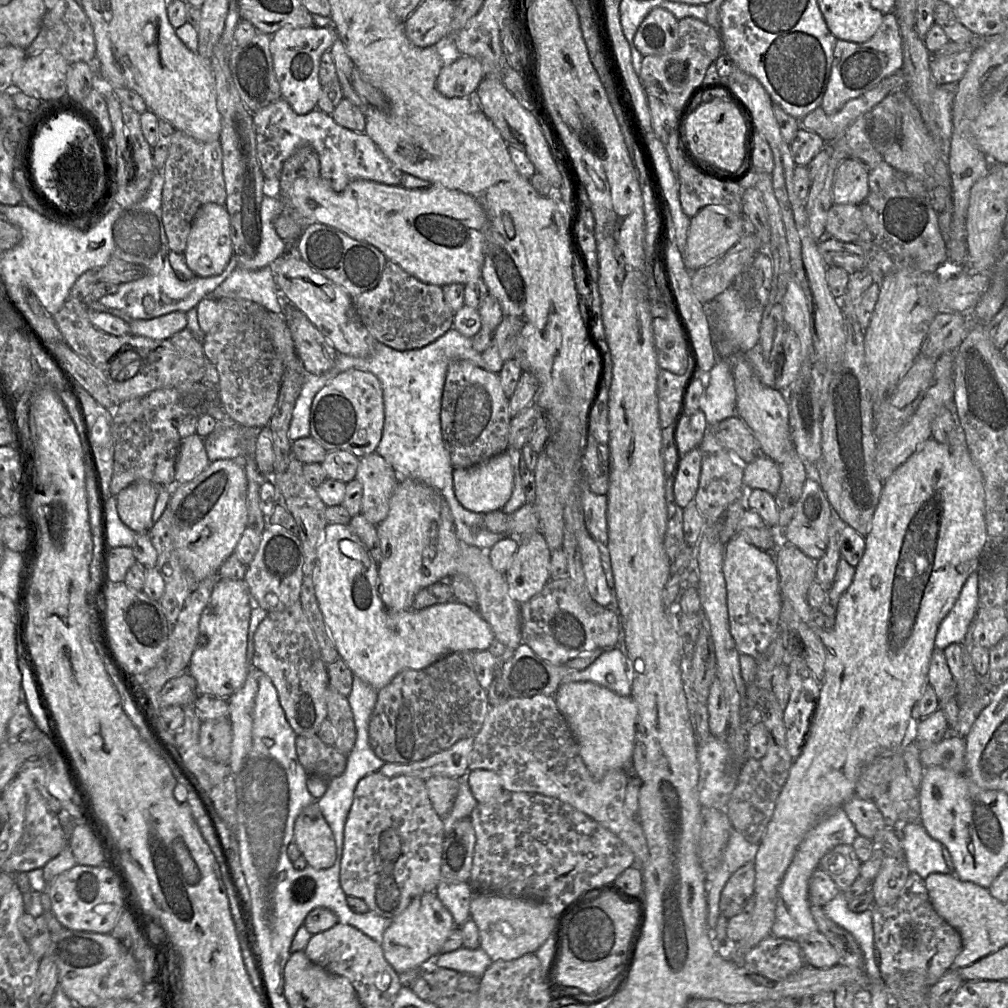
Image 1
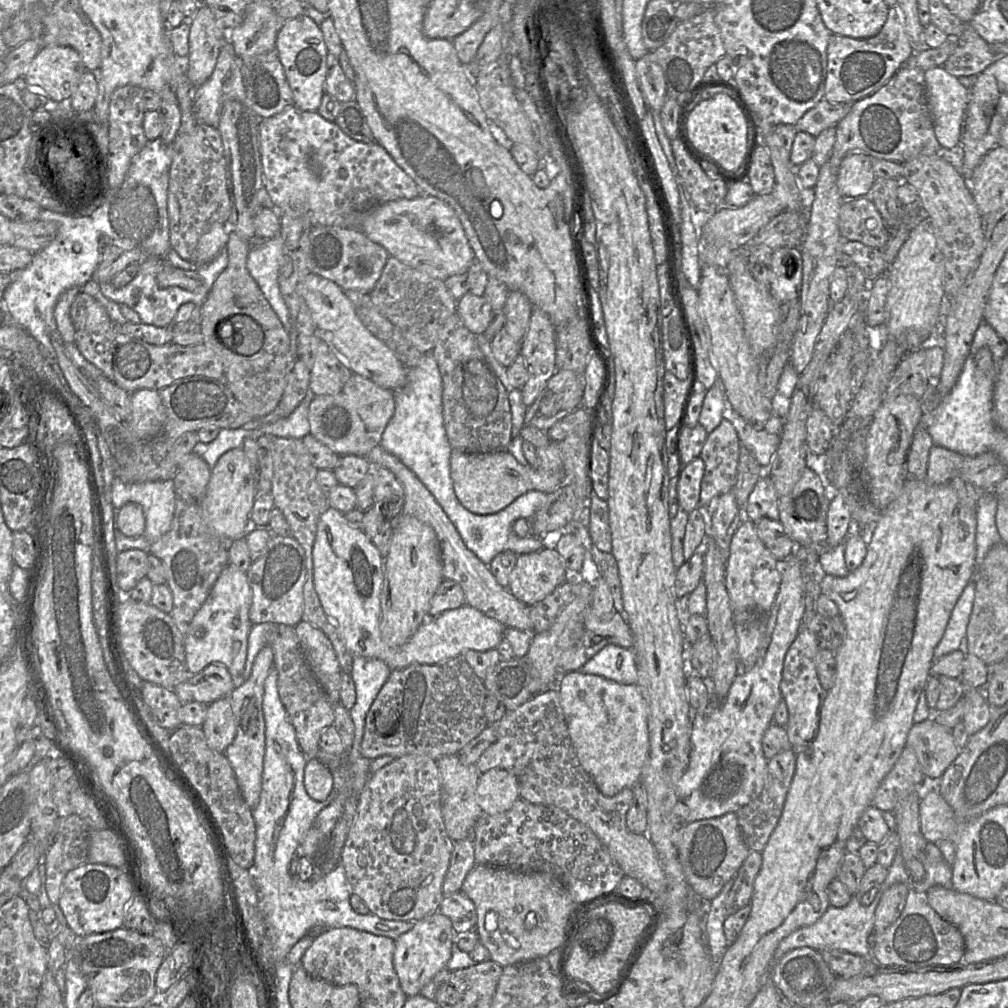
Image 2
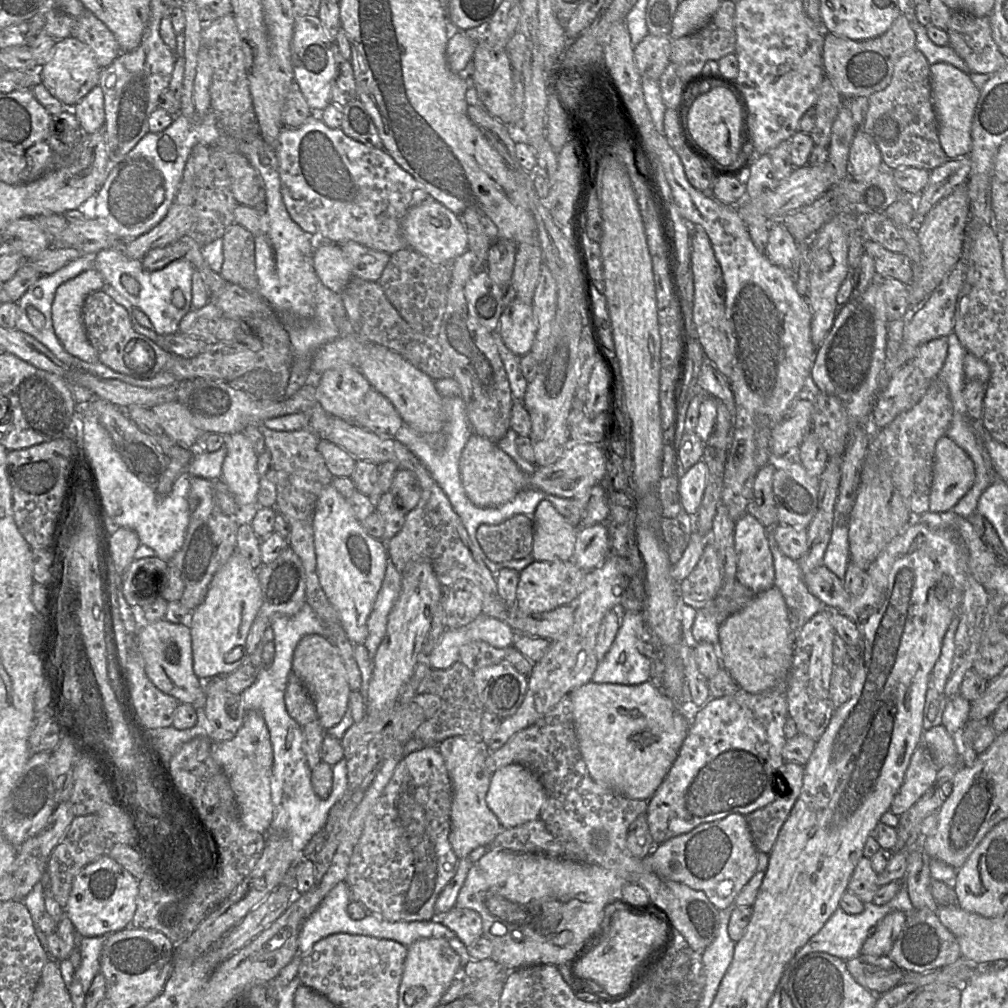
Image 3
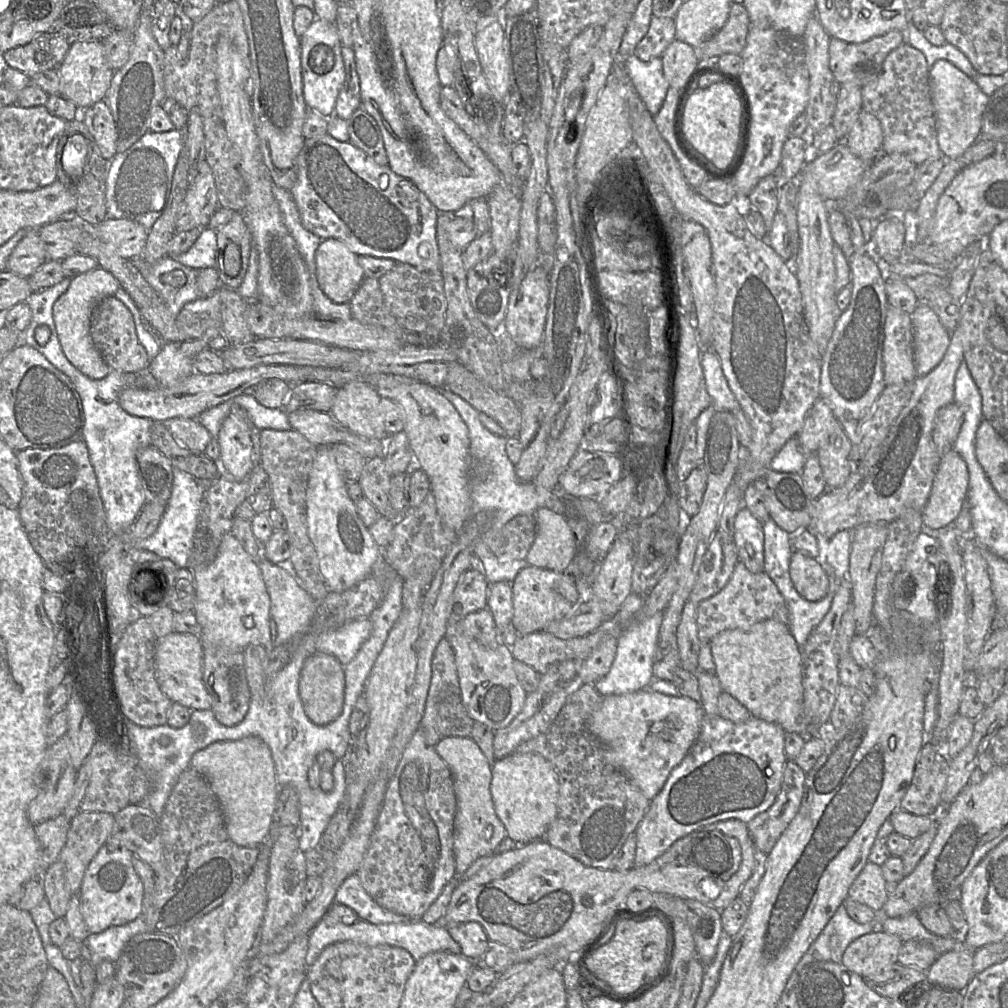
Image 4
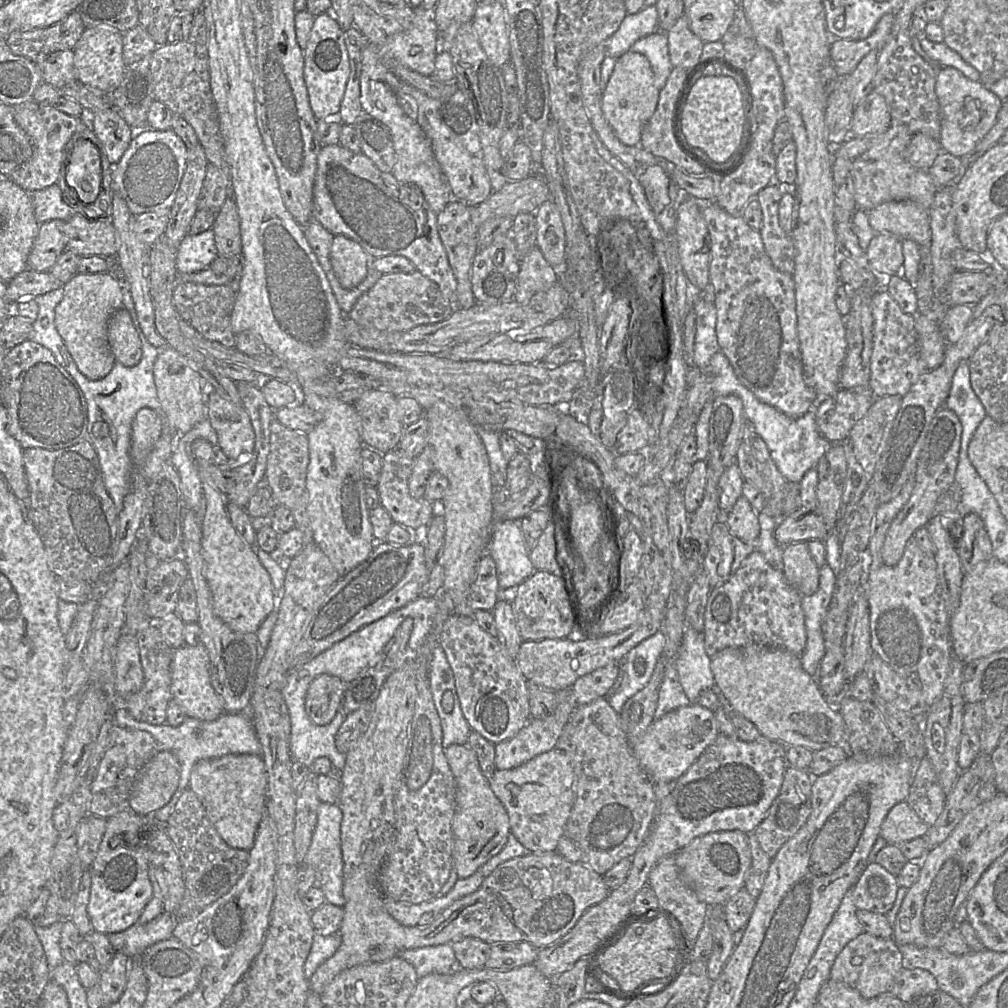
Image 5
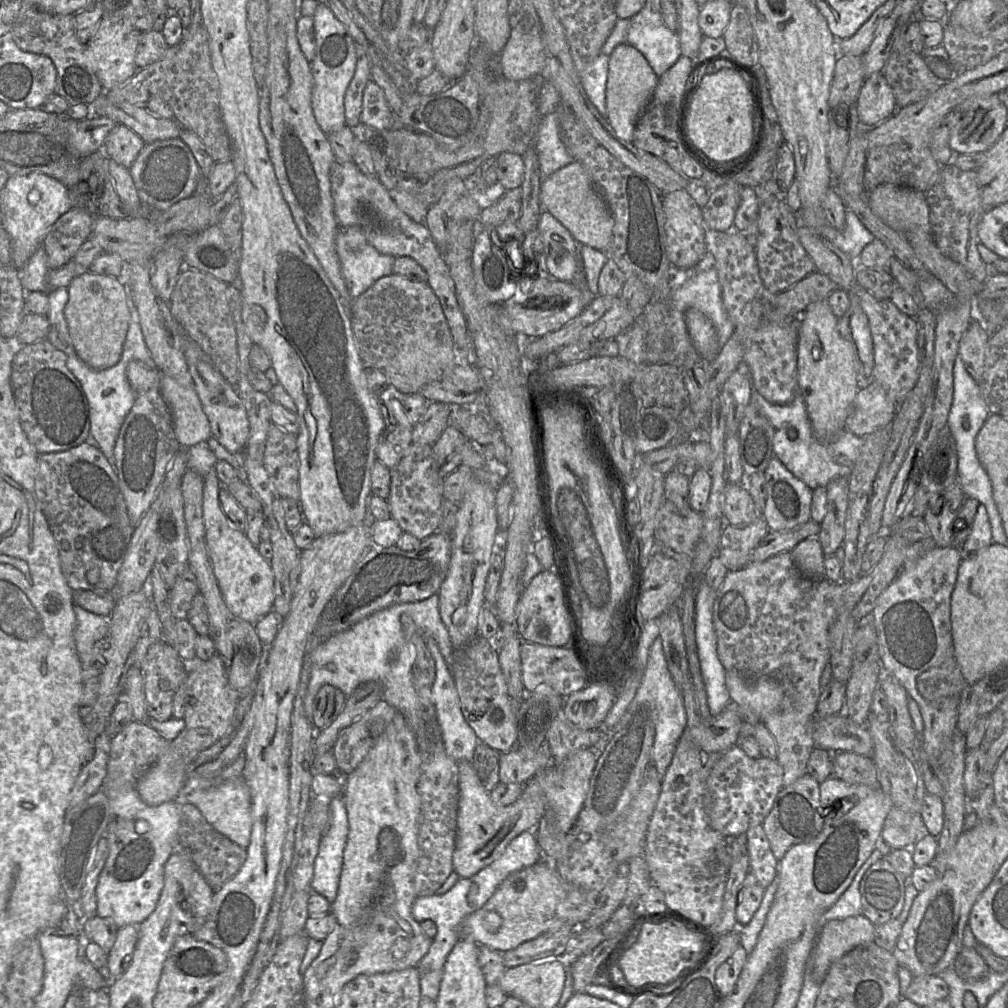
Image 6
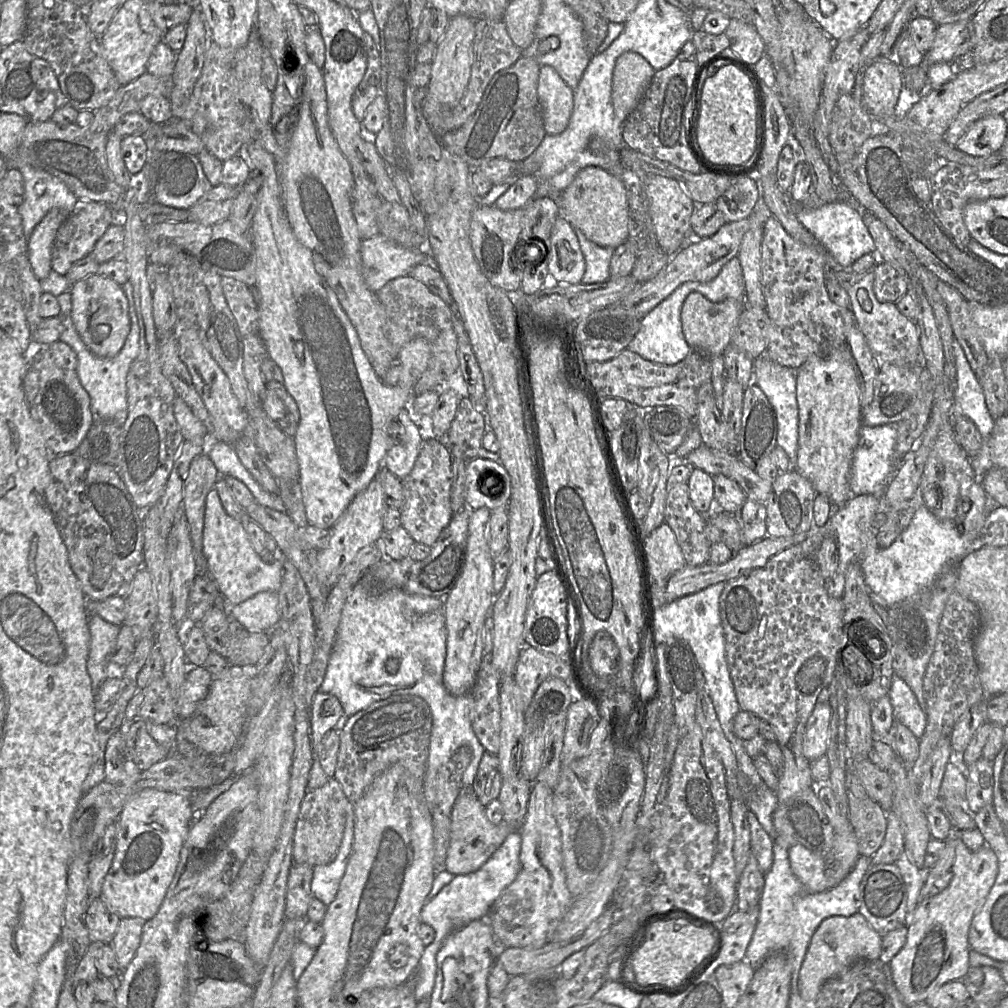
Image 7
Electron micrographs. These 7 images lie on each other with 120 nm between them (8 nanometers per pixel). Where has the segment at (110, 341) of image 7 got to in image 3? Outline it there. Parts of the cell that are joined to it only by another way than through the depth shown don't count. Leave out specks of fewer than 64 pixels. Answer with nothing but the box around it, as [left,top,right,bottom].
[52,269,105,363]

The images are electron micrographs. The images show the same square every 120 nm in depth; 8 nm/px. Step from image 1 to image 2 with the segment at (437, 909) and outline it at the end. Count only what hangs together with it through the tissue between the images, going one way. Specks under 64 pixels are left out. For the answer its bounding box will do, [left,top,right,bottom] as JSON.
[393,911,455,997]

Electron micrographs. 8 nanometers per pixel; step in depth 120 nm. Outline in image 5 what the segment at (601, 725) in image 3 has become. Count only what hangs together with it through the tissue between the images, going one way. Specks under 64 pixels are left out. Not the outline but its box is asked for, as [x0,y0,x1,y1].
[631,703,720,784]

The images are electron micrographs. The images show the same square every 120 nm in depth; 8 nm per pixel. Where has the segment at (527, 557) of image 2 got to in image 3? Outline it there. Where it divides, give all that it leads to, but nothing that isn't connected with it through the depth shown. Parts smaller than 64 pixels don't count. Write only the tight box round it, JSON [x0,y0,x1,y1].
[516,561,583,615]

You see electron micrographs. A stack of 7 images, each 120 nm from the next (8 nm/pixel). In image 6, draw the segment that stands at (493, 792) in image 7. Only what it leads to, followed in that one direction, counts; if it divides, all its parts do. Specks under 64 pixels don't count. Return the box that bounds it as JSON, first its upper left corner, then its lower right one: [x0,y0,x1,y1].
[472,740,500,793]

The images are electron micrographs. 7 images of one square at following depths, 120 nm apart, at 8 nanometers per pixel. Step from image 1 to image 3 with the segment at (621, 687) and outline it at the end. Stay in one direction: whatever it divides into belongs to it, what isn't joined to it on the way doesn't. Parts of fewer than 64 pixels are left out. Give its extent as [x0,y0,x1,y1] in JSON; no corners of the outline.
[592,611,659,685]

